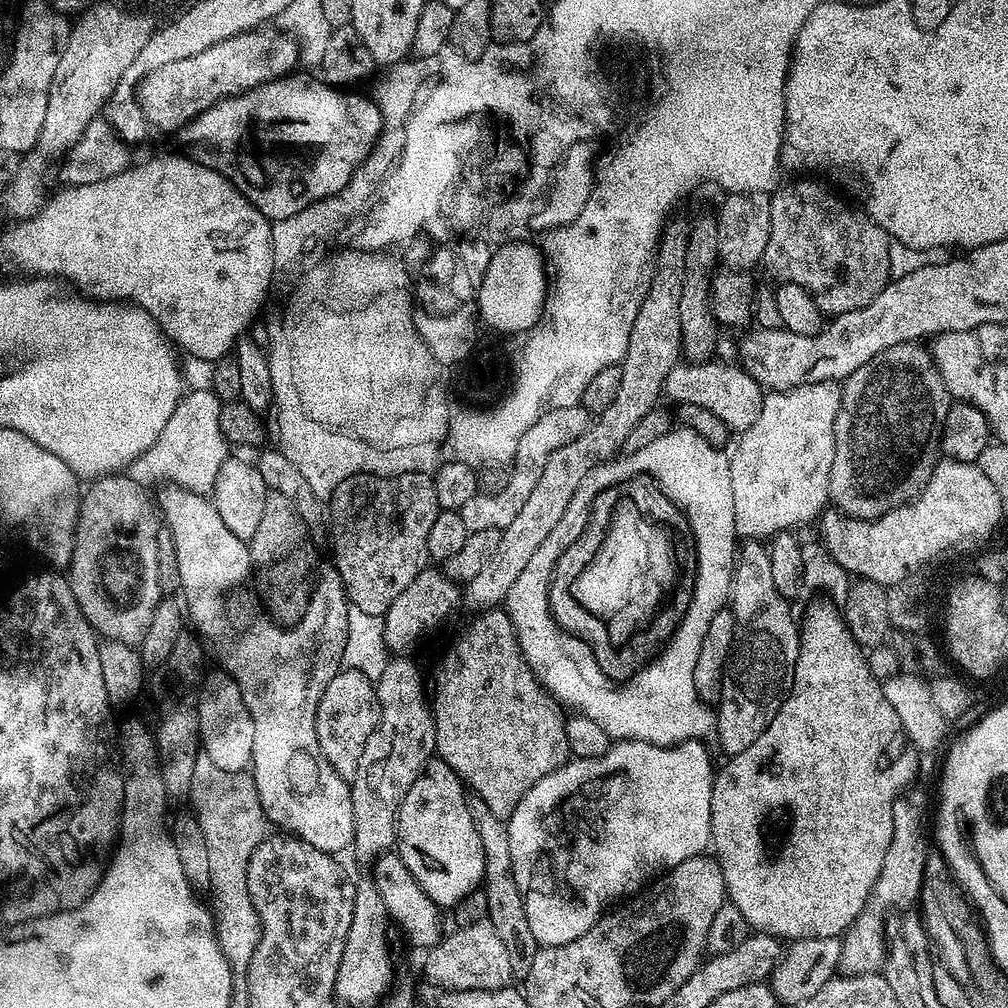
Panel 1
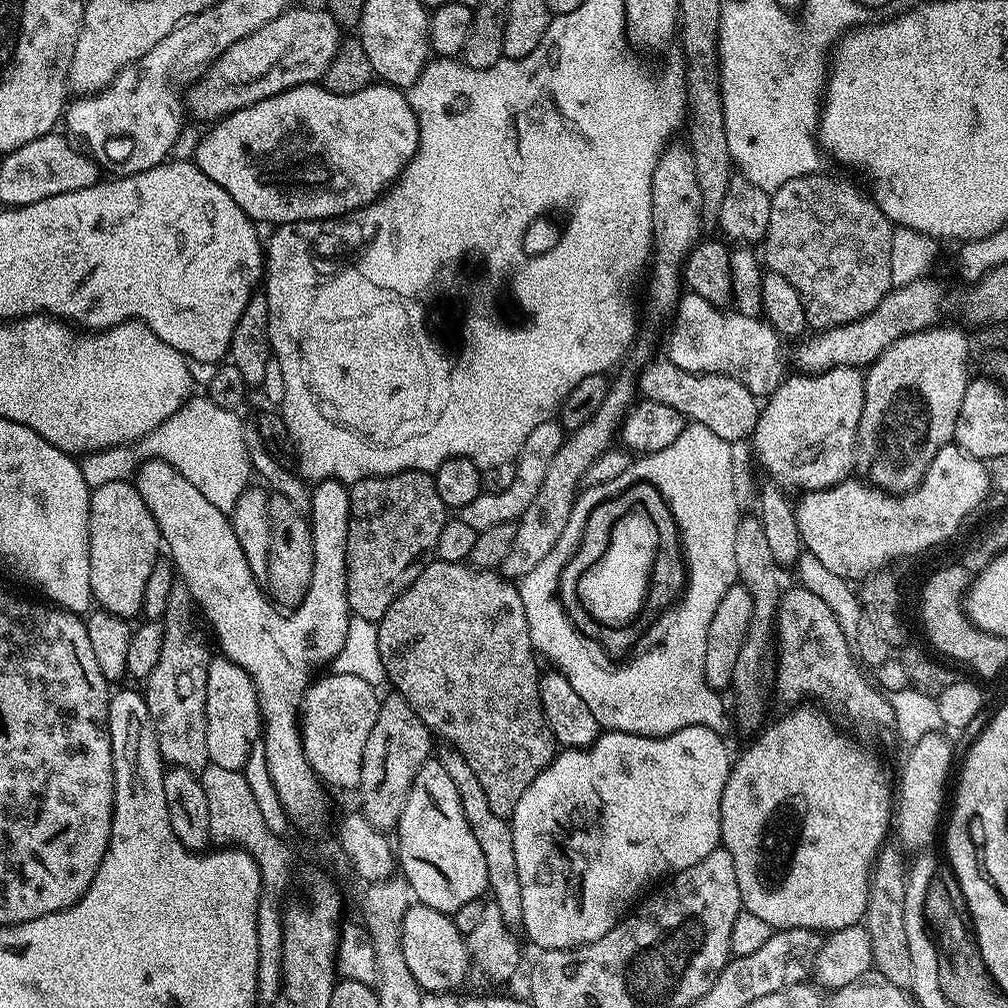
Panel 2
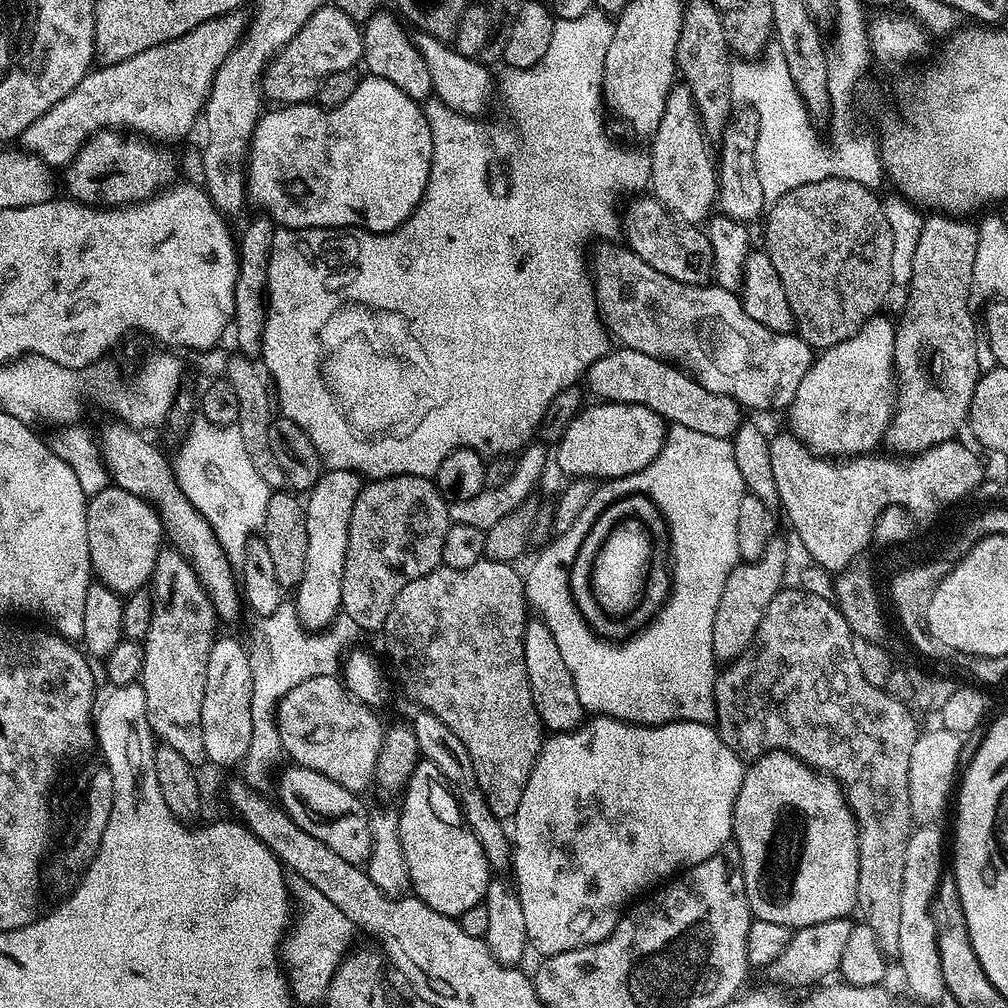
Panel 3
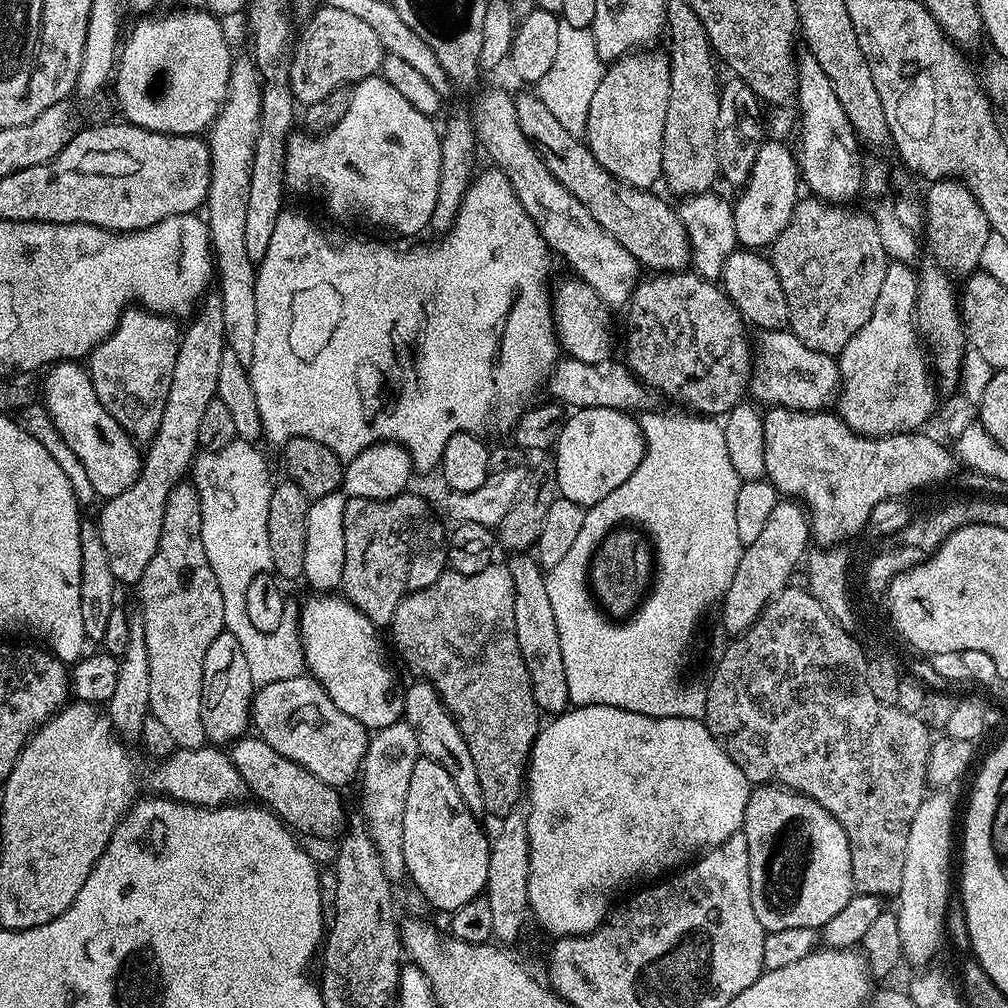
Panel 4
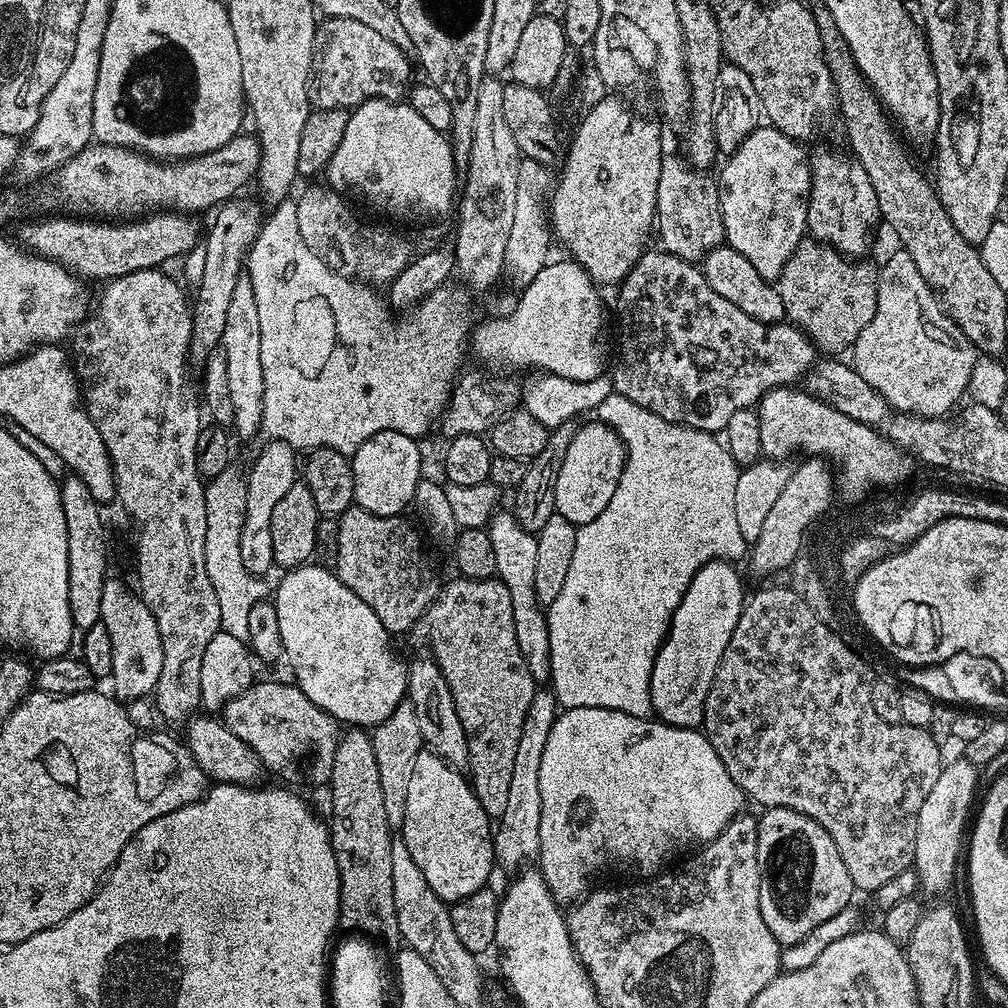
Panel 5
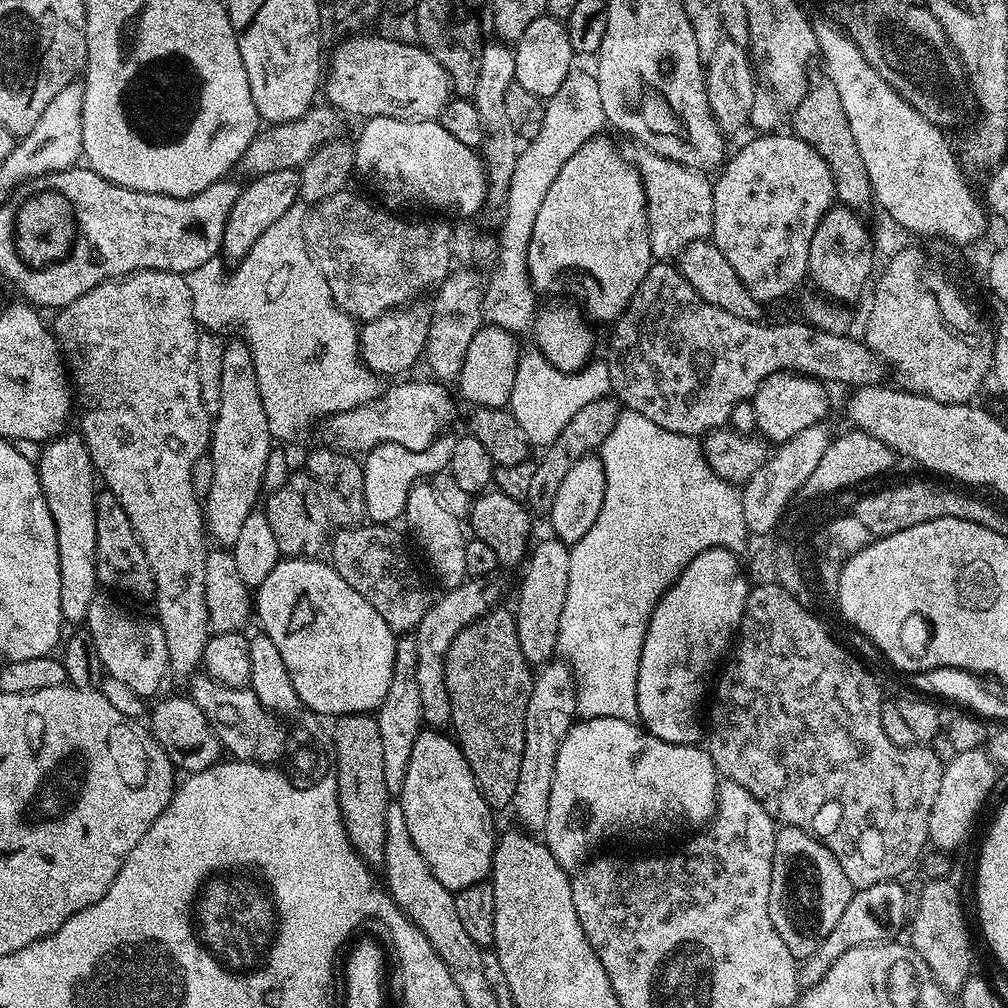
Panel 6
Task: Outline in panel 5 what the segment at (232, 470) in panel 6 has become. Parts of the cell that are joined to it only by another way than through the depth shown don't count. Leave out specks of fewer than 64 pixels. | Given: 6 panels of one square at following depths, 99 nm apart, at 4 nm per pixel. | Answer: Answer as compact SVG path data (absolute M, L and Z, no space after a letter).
M242 274L234 285L226 326L222 329L220 346L226 350L226 375L230 385L231 427L242 439L248 440L260 432L262 422L262 329L258 319L258 301L254 299L254 286L247 274Z

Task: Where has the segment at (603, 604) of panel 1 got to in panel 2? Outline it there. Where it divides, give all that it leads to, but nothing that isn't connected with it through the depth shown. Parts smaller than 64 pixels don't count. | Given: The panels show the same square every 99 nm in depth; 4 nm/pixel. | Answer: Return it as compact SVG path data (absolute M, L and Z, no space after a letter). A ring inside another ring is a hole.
M614 534L603 550L591 562L592 588L584 588L584 592L604 596L604 624L628 624L628 616L647 613L654 586L656 560L652 560L652 552L656 552L656 544L640 544L640 548L636 548L636 544L620 544L620 538ZM644 560L648 560L648 564L644 564ZM640 576L644 576L644 580L640 580Z

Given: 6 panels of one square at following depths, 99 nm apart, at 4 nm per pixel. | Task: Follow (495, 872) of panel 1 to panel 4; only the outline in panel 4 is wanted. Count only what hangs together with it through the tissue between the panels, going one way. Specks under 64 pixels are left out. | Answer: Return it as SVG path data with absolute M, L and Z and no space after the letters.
M420 678L408 689L402 692L404 697L403 723L414 730L414 738L418 738L418 746L423 759L438 762L450 779L454 782L458 794L462 794L462 802L470 811L477 814L484 812L482 802L482 786L478 783L478 770L474 767L474 758L470 755L470 746L466 746L466 738L462 738L462 730L454 722L454 718L448 713L448 707L444 705L444 699L434 690L434 686L427 680Z

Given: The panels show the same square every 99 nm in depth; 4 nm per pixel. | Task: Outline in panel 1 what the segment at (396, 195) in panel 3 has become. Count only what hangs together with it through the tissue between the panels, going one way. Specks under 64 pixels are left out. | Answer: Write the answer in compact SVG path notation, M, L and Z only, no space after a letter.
M289 74L279 80L271 80L268 84L252 88L250 91L242 92L238 96L226 96L214 106L210 106L202 114L195 116L182 129L182 135L190 143L201 144L204 147L194 152L195 159L213 168L215 172L222 173L269 222L290 218L294 214L306 210L306 206L310 206L328 196L336 195L339 191L343 190L348 184L348 180L356 175L369 152L376 147L376 142L380 139L381 131L386 123L384 117L380 114L380 107L376 105L375 99L368 98L368 100L363 100L360 96L344 97L340 93L343 91L329 86L323 79L317 78L317 80L311 80L308 76L296 75Z

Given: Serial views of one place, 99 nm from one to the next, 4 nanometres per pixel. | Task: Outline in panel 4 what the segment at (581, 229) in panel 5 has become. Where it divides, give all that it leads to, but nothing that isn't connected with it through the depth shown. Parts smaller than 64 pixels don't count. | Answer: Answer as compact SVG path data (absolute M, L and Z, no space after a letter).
M651 51L622 56L605 67L604 77L590 101L586 143L611 176L635 188L651 189L652 183L664 175L662 142L666 130L666 102L670 102L670 66L667 55L651 56L648 52Z

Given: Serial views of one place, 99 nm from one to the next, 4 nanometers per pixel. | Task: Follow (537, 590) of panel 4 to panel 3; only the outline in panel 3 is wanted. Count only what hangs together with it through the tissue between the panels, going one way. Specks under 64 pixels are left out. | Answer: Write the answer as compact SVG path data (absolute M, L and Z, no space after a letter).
M539 618L529 619L524 631L524 657L526 658L526 678L530 682L530 694L534 694L534 710L538 710L538 718L544 723L549 733L572 732L585 723L586 713L582 701L578 699L578 690L574 687L574 674L566 667L566 661L562 659L562 653L554 642L554 634L550 634L550 626Z

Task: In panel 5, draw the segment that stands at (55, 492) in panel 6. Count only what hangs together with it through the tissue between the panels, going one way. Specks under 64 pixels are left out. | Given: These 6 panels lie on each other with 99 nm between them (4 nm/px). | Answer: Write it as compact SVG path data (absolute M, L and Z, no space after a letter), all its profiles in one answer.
M69 475L68 481L60 484L62 508L66 514L66 536L68 538L68 557L70 558L70 614L72 623L77 629L83 630L100 623L102 614L102 590L105 582L110 579L108 572L108 540L104 537L104 520L100 517L101 501L90 494L86 482L77 476Z

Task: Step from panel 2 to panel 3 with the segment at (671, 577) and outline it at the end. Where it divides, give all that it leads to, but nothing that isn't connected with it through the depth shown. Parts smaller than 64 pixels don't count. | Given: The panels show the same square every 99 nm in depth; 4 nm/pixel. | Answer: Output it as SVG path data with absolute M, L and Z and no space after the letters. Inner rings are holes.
M624 496L610 506L606 506L606 510L602 510L602 514L594 522L594 526L590 526L590 534L586 534L586 538L578 550L578 558L574 558L574 566L570 574L570 586L572 587L572 597L582 614L582 618L591 626L597 636L605 640L613 642L623 641L637 630L643 628L660 611L661 602L667 600L670 591L670 541L668 538L668 525L664 523L664 516L649 496ZM628 513L640 516L652 528L653 535L656 535L657 552L655 567L652 568L651 583L648 583L648 588L645 591L645 600L638 602L640 612L636 613L631 619L628 619L627 623L615 624L605 620L605 617L600 613L600 609L597 608L595 601L592 600L592 594L587 590L588 568L591 567L592 556L595 555L596 548L599 548L600 541L604 540L604 536L608 534L608 529L611 528L612 524L616 523L616 520L620 516L626 516Z

